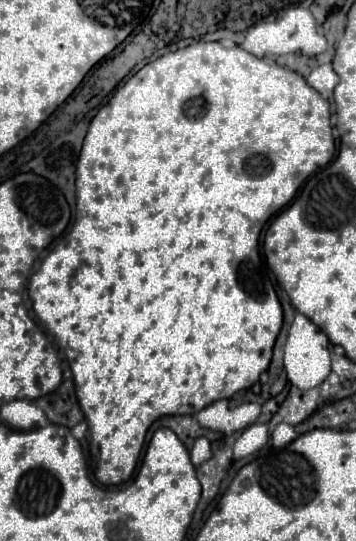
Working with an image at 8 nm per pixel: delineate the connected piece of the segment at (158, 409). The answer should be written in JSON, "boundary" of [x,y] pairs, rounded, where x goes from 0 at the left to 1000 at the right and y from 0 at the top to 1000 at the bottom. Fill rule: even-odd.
{"boundary":[[[601,76],[601,79],[539,79],[528,87],[511,87],[511,91],[494,91],[483,98],[466,98],[455,105],[444,105],[438,113],[427,116],[410,116],[388,135],[376,135],[315,179],[298,194],[281,198],[281,205],[264,213],[264,220],[253,224],[253,235],[247,235],[247,246],[236,253],[236,268],[230,268],[230,279],[225,279],[225,290],[219,290],[219,305],[213,305],[213,401],[208,401],[208,412],[202,412],[202,423],[174,438],[174,445],[163,445],[163,453],[146,460],[146,468],[124,479],[124,486],[112,490],[112,497],[90,508],[84,516],[84,527],[79,527],[79,545],[90,553],[90,571],[96,579],[107,582],[107,590],[135,604],[140,616],[152,616],[152,627],[169,641],[169,649],[185,656],[185,664],[197,667],[197,682],[202,682],[205,704],[211,712],[211,728],[225,756],[236,767],[239,778],[247,786],[247,817],[244,828],[244,861],[264,863],[264,882],[292,893],[292,896],[337,896],[337,893],[354,893],[371,874],[376,874],[376,863],[382,863],[382,852],[393,845],[393,830],[404,823],[404,808],[410,808],[410,797],[416,789],[444,774],[444,771],[461,771],[461,767],[545,767],[556,763],[567,752],[612,741],[612,738],[640,738],[652,734],[657,726],[669,726],[674,719],[697,719],[708,715],[730,689],[753,682],[758,675],[758,664],[764,664],[764,641],[770,641],[770,630],[787,616],[787,604],[792,604],[792,567],[787,567],[787,556],[770,538],[767,530],[753,527],[742,530],[736,523],[736,508],[730,508],[730,468],[725,468],[725,442],[742,423],[742,416],[758,409],[764,397],[775,397],[787,386],[809,381],[809,375],[826,368],[840,349],[854,336],[882,322],[882,316],[921,305],[938,290],[938,257],[933,257],[933,238],[927,238],[927,194],[921,187],[893,176],[893,168],[882,168],[848,139],[826,135],[820,128],[809,124],[787,124],[787,120],[770,120],[770,116],[753,116],[742,109],[725,109],[713,105],[708,98],[685,94],[680,87],[629,87],[624,79]]]}

